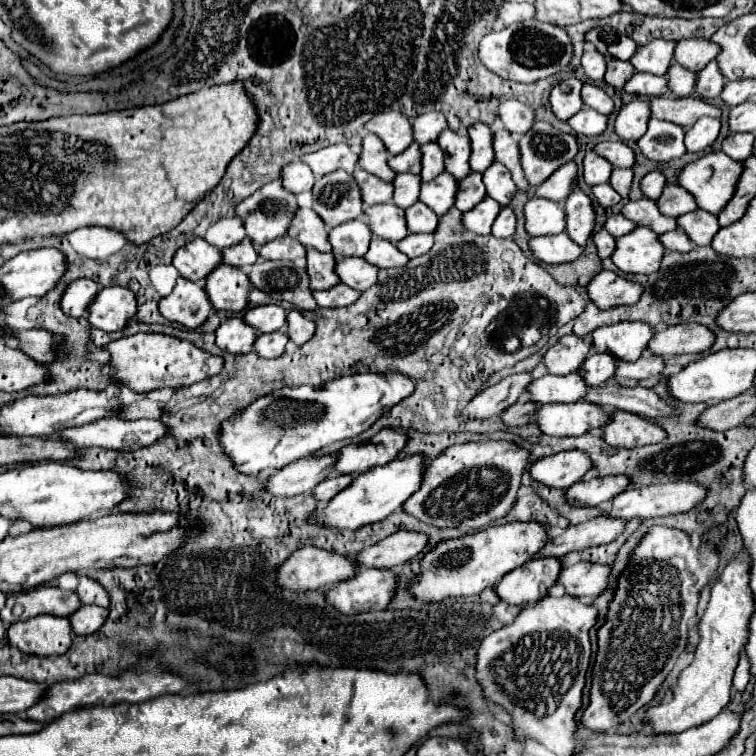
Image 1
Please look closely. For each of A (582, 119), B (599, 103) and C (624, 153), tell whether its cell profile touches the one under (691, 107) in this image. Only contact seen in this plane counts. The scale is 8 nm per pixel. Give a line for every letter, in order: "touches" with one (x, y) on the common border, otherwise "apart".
A: apart
B: apart
C: apart

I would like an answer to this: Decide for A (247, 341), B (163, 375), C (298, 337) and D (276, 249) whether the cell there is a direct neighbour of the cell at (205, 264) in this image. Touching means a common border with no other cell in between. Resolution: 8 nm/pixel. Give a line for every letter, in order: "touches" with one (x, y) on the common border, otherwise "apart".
A: apart
B: apart
C: apart
D: apart

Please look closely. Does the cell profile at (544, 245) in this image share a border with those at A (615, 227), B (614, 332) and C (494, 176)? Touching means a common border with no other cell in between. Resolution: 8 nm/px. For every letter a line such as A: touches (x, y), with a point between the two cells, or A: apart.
A: apart
B: apart
C: apart

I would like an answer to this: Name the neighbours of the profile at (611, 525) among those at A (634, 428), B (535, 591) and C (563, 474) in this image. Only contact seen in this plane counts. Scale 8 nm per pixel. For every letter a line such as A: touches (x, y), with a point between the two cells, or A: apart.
A: apart
B: touches (548, 557)
C: apart

